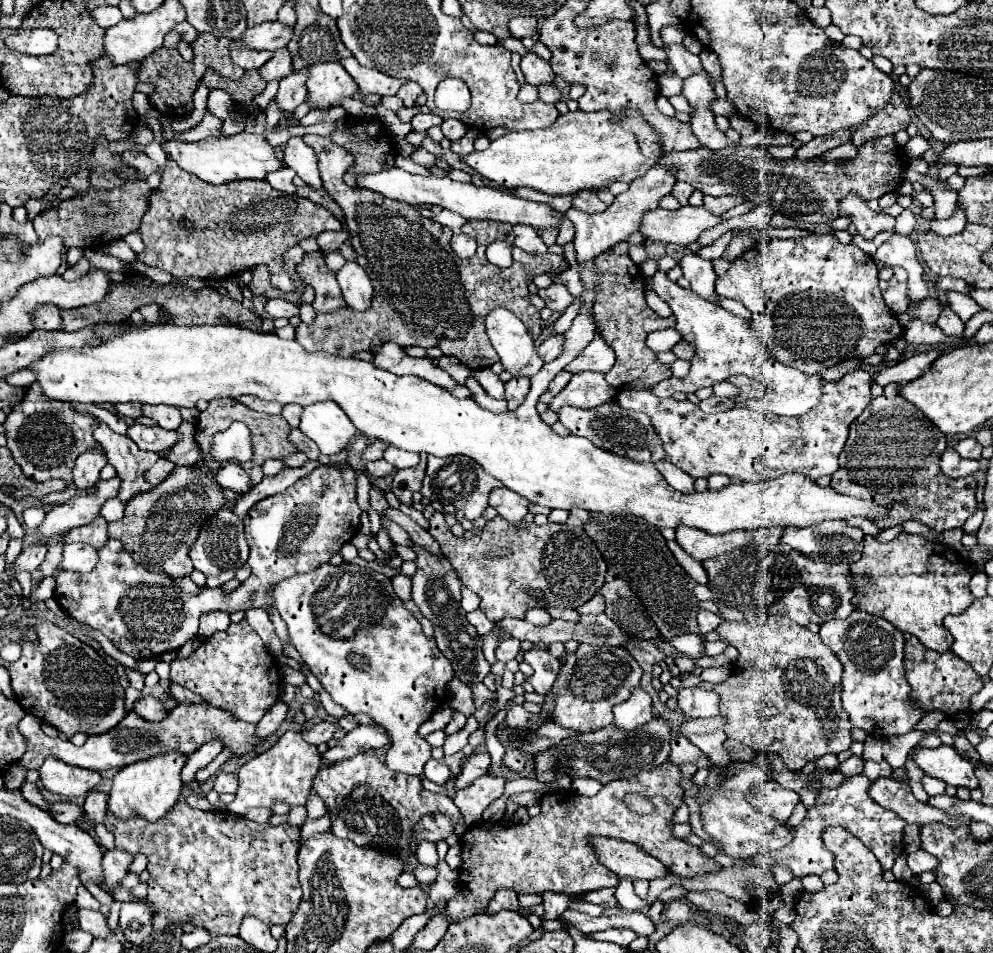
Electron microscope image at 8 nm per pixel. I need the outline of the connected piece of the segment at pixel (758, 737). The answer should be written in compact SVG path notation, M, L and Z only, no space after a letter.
M758 615L758 617L750 617L746 619L746 623L734 623L732 627L718 627L716 633L726 639L728 643L732 643L736 649L738 649L738 661L736 661L736 671L722 683L718 683L714 687L714 691L720 695L720 715L724 715L728 721L726 721L726 733L730 739L736 739L740 741L742 745L758 751L758 753L764 753L764 755L778 755L786 769L790 771L800 771L804 769L804 765L808 761L814 761L826 753L834 753L838 755L840 751L848 749L852 745L852 737L850 737L850 729L852 729L852 723L848 719L848 713L842 709L842 701L840 701L840 693L842 693L842 683L840 683L840 675L842 675L842 663L838 661L838 657L822 643L822 639L818 635L814 635L812 631L808 631L806 627L800 627L796 623L792 623L788 617L774 617L774 615Z

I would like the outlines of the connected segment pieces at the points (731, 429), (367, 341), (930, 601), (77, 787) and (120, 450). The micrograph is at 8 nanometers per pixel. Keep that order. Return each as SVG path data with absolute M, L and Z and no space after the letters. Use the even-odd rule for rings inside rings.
M850 371L834 383L826 383L820 403L800 417L778 417L748 407L708 415L688 399L660 399L650 391L622 391L616 399L624 409L642 411L652 419L670 461L692 477L724 473L742 481L764 481L794 471L816 481L838 469L838 455L846 443L848 427L872 401L870 385L870 373Z
M304 135L302 141L304 141L306 145L310 145L310 147L316 151L316 155L318 155L318 167L320 167L320 175L322 175L324 189L326 189L326 193L328 193L328 195L330 195L330 197L342 207L342 211L344 211L344 219L346 219L346 225L348 225L348 231L350 231L352 239L358 239L358 241L352 241L352 245L354 245L354 249L356 249L356 253L358 253L358 261L360 261L360 265L366 269L366 273L370 275L372 285L374 285L374 299L372 299L372 307L370 307L368 311L358 313L358 311L352 311L350 307L346 307L346 309L336 309L336 311L326 313L326 315L318 313L318 315L316 315L316 321L314 321L312 325L304 325L304 323L300 323L300 327L296 329L296 341L298 341L304 349L308 349L308 351L326 351L326 353L330 353L330 355L338 355L338 357L350 357L350 355L356 353L356 351L372 351L372 349L376 349L378 345L382 345L382 343L386 343L386 341L398 343L400 347L410 347L410 345L420 345L420 347L440 347L444 355L458 357L458 359L464 361L470 369L476 371L476 369L482 369L482 367L492 367L492 365L500 359L498 353L494 351L494 347L490 345L488 335L486 335L486 331L484 331L484 317L486 317L492 309L496 309L496 307L504 307L504 309L516 313L516 317L520 317L520 321L524 321L524 325L528 327L528 331L532 333L534 340L538 339L538 335L540 335L540 315L538 315L536 307L532 307L530 301L528 301L528 293L530 293L530 291L528 291L528 281L530 281L532 277L540 275L540 273L546 273L546 271L554 269L554 267L564 267L564 261L566 261L564 255L552 255L552 253L544 253L544 255L528 255L528 253L524 253L522 249L514 247L514 233L512 233L512 225L510 225L510 223L502 223L502 221L468 221L468 223L462 227L462 231L476 239L476 243L478 243L478 251L476 251L476 255L474 255L472 259L460 259L460 257L456 257L456 255L452 253L452 249L450 249L450 237L452 237L452 231L450 231L448 227L440 225L440 223L434 221L434 219L424 219L424 217L422 217L412 205L408 205L408 203L402 203L402 201L390 201L390 199L382 197L380 193L374 193L374 191L368 191L368 189L352 189L352 187L348 187L348 185L344 183L344 175L346 175L346 171L352 167L354 157L352 157L352 153L348 153L344 147L332 143L328 137L318 137L318 135ZM496 239L498 239L498 241L506 241L506 243L510 243L510 245L514 247L514 249L512 249L514 263L512 263L512 267L508 267L508 269L498 269L496 265L488 263L488 259L484 257L486 247L488 247L492 241L496 241ZM438 329L442 329L440 335L436 333Z
M904 531L888 543L880 543L874 535L864 535L862 557L850 563L850 575L856 589L852 601L860 611L890 621L898 631L918 637L938 653L952 647L952 635L944 629L942 619L950 613L962 613L974 601L968 587L974 567L962 561L952 547Z
M48 757L38 773L46 791L64 797L86 795L100 783L100 773L66 765L54 757Z
M104 423L96 427L94 437L104 447L108 463L116 469L116 477L122 481L118 493L122 505L126 505L132 497L136 497L136 493L146 493L148 489L152 489L152 485L146 483L144 473L160 459L160 455L140 451L130 437L114 433Z

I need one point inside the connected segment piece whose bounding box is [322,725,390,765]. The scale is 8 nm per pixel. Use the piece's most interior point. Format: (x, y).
(362, 739)

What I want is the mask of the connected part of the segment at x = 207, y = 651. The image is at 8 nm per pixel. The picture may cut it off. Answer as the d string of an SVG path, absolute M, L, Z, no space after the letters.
M232 623L226 631L216 631L186 659L170 663L170 683L178 683L198 693L208 705L230 711L236 719L258 723L280 697L280 671L274 657L264 647L258 633L246 623Z

